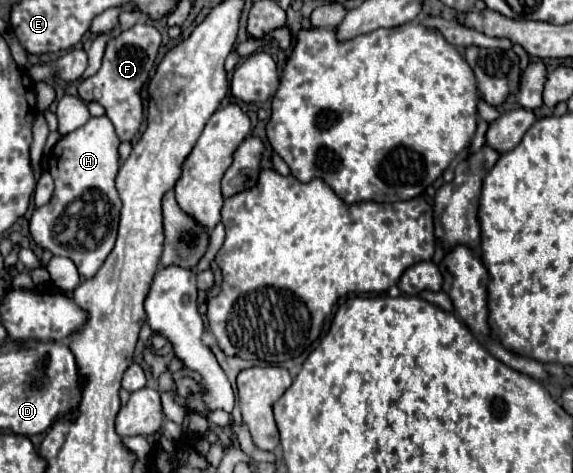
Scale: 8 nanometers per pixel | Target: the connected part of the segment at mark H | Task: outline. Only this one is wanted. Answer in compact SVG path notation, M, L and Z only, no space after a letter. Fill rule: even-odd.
M106 116L90 118L78 130L62 136L56 142L56 146L52 148L50 166L48 166L50 174L54 178L54 184L56 184L54 194L52 194L50 202L36 208L32 218L30 218L32 240L42 250L52 252L54 256L70 258L84 278L92 278L98 272L98 268L102 266L102 262L106 260L106 256L110 254L110 250L114 248L114 242L116 242L116 230L118 230L118 218L120 218L120 198L118 198L118 192L116 192L116 186L114 186L116 174L118 174L118 168L120 168L118 146L120 146L120 140L114 132L112 122ZM88 190L94 190L94 202L98 202L98 236L94 236L94 246L90 250L88 248L78 248L78 250L68 248L68 246L54 240L52 228L56 226L56 220L64 212L64 208Z

